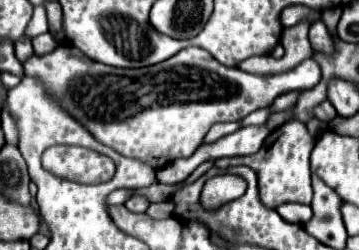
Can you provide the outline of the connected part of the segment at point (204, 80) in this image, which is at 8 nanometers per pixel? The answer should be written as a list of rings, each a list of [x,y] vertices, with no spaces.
[[[71,44],[57,46],[53,52],[43,56],[33,54],[23,62],[23,72],[29,78],[37,78],[43,84],[43,88],[59,102],[59,106],[67,110],[67,114],[71,114],[79,124],[83,124],[95,140],[127,158],[147,162],[153,168],[163,168],[175,158],[191,156],[203,144],[203,136],[215,122],[241,120],[253,110],[271,106],[279,94],[289,90],[307,90],[317,86],[321,80],[321,68],[315,60],[303,60],[297,68],[283,74],[255,76],[239,68],[227,68],[219,64],[203,48],[185,48],[173,58],[159,62],[155,66],[127,70],[95,62]]]

